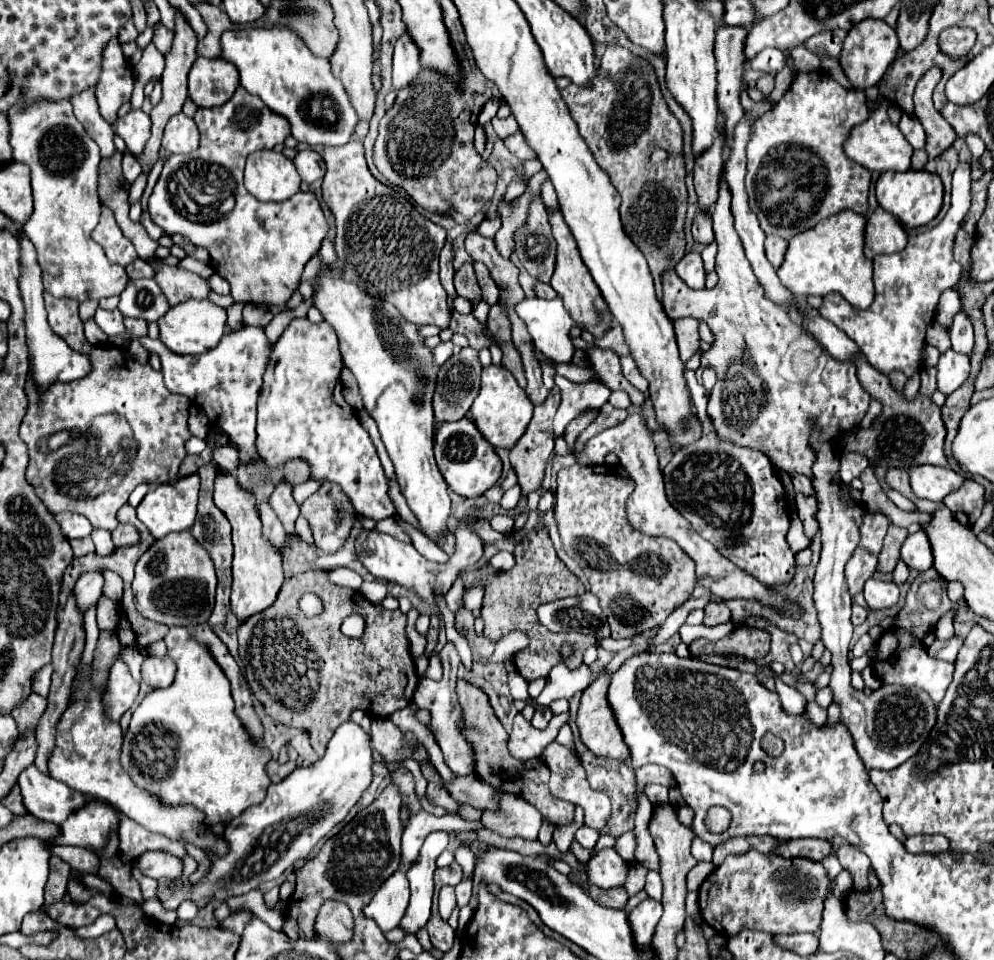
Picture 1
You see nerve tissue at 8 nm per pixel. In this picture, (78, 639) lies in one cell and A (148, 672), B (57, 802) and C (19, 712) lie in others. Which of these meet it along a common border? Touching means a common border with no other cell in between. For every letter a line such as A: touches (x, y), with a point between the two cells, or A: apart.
A: apart
B: touches (40, 769)
C: touches (42, 713)

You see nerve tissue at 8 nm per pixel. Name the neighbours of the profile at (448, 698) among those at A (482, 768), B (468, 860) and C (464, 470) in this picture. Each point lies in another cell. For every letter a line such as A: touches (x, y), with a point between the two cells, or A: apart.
A: touches (459, 726)
B: apart
C: apart

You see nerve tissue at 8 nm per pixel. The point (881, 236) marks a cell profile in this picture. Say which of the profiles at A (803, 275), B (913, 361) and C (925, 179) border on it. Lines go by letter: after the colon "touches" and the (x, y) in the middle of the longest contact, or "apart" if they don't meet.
A: touches (864, 240)
B: touches (893, 252)
C: touches (893, 217)

